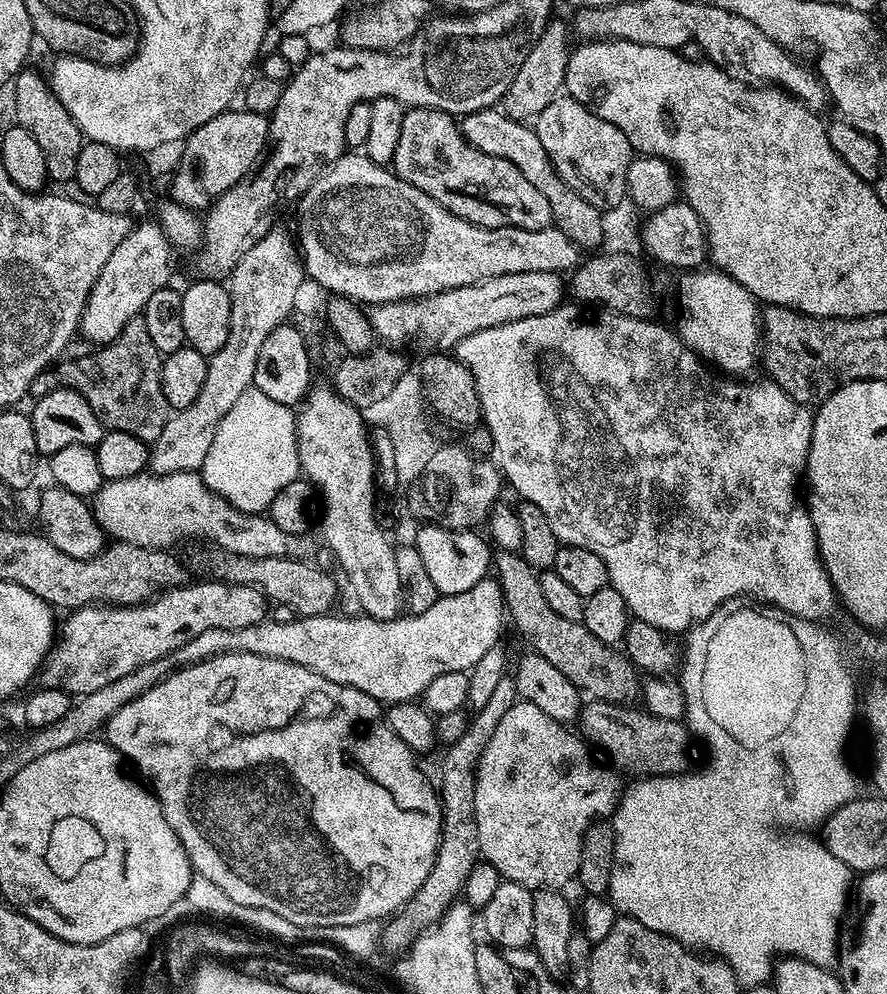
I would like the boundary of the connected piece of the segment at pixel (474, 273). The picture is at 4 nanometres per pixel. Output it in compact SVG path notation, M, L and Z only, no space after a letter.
M348 150L344 155L338 157L304 192L295 208L296 232L294 231L294 236L298 241L298 251L302 257L307 279L311 283L313 280L318 287L325 288L328 294L348 297L364 306L385 304L395 300L415 300L417 296L432 296L435 292L445 292L458 286L470 286L482 282L486 278L498 278L502 274L522 274L523 272L559 272L564 274L575 269L582 260L582 249L570 238L566 238L566 234L562 234L562 230L558 230L554 226L542 230L522 230L521 228L483 228L477 224L471 224L450 214L450 210L446 210L438 202L434 202L434 198L430 198L430 194L422 194L422 190L418 190L414 186L410 186L410 182L398 178L395 172L389 170L385 165L374 163L360 150Z

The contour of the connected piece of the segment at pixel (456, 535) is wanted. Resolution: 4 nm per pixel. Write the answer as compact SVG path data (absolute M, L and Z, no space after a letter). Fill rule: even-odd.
M424 524L416 532L414 546L422 557L430 579L433 580L440 596L462 594L470 586L478 586L489 575L494 564L494 552L489 541L479 536L479 531L455 532L437 524ZM489 548L489 549L488 549Z

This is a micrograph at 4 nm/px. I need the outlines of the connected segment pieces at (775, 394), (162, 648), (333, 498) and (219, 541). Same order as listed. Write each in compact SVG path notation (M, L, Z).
M565 302L560 307L550 310L550 314L538 314L534 318L522 318L518 322L506 322L502 326L494 326L486 330L478 330L474 334L470 334L466 338L457 340L454 345L454 356L469 368L470 374L473 375L474 382L477 386L477 396L480 399L480 414L482 424L488 427L488 436L492 439L492 452L494 463L500 469L503 479L517 492L520 500L529 500L538 506L546 516L551 530L556 535L561 545L569 544L570 546L578 546L582 550L590 550L590 554L598 554L598 558L602 558L602 562L608 571L608 583L614 590L618 590L618 594L622 594L622 602L626 602L629 613L635 619L646 622L650 626L654 626L660 632L665 634L673 634L672 632L687 633L693 624L710 618L710 614L718 611L723 604L729 600L737 598L751 598L756 602L763 602L765 605L780 608L783 612L788 612L791 616L797 616L803 620L814 620L817 622L827 621L827 616L831 614L832 607L837 607L838 597L836 590L832 586L832 579L828 576L828 571L824 569L824 563L820 557L818 550L818 542L814 534L814 526L812 525L812 514L807 507L796 497L796 487L801 487L802 477L805 475L808 466L808 451L810 450L810 438L812 437L812 417L813 409L807 404L799 404L794 402L794 398L790 398L790 394L786 394L786 390L782 390L771 379L763 378L757 384L744 384L740 378L725 378L723 375L717 374L705 361L701 360L695 352L690 351L681 342L679 335L671 327L663 328L660 324L655 324L655 319L649 318L639 320L633 316L620 316L617 312L607 310L593 310L588 306L581 306L576 302Z
M207 578L201 584L191 584L185 582L179 588L167 588L165 592L161 592L158 596L153 596L151 600L144 601L143 604L129 604L127 606L117 606L114 604L87 604L84 608L78 608L67 613L68 616L58 628L58 635L53 643L52 649L48 651L48 657L44 659L44 663L40 665L38 673L38 684L41 688L61 688L63 692L75 694L77 697L90 694L94 690L102 690L102 686L110 686L110 682L118 682L118 678L122 678L126 674L130 674L134 670L138 670L138 666L144 666L155 660L161 660L164 656L171 656L174 650L178 650L182 646L186 646L186 642L190 642L190 638L198 638L198 634L204 633L206 630L238 630L242 626L254 626L262 623L269 615L269 601L264 593L260 592L254 586L246 586L245 584L226 584L223 580L215 578Z
M313 387L299 405L296 417L296 445L300 471L309 484L316 489L319 499L324 504L324 517L319 517L318 528L324 535L330 551L336 555L338 563L348 575L348 584L354 595L360 599L359 611L376 620L395 620L402 612L402 597L398 582L398 565L394 563L396 548L387 540L386 532L375 524L375 508L378 503L378 473L376 458L372 451L369 433L364 433L366 423L361 416L361 409L346 402L335 388Z
M199 471L194 472L175 472L174 474L141 474L139 476L131 476L130 478L122 478L121 480L109 480L102 485L99 492L94 497L92 504L92 512L96 515L96 521L100 523L100 527L113 541L121 544L129 544L130 546L142 546L143 548L159 548L161 550L175 549L175 544L180 544L183 540L205 540L208 544L216 544L215 546L222 552L234 552L239 556L249 556L250 558L282 558L289 556L292 559L303 559L311 557L312 540L308 534L286 534L286 530L281 530L275 522L272 521L271 515L257 514L255 512L243 512L234 506L230 506L230 502L226 502L226 498L222 498L214 490L210 490L204 481L203 475Z

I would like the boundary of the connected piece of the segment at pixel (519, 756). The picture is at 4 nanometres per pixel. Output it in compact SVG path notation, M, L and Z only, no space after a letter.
M520 700L510 710L506 710L506 715L502 722L498 722L494 734L490 738L486 750L480 755L480 761L476 767L476 781L474 782L474 818L478 822L478 842L480 843L480 854L490 866L494 866L500 875L501 881L509 884L520 884L529 890L560 890L577 879L576 871L580 865L580 842L584 839L586 830L590 825L603 821L611 817L616 811L616 805L619 804L621 795L626 787L621 773L615 767L607 763L599 764L591 756L589 745L575 731L572 733L571 727L560 724L550 714L542 714L538 706L534 706L529 700Z

